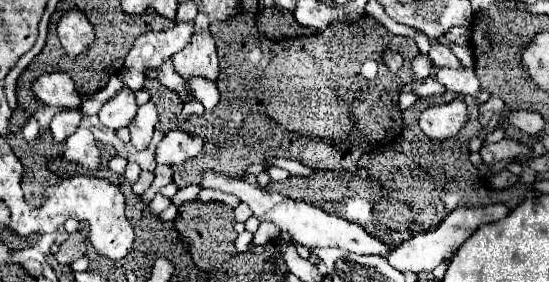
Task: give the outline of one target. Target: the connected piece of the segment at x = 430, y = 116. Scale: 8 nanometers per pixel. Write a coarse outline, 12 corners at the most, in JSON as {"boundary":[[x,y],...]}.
{"boundary":[[460,99],[426,109],[420,115],[422,131],[430,139],[454,137],[468,119]]}

